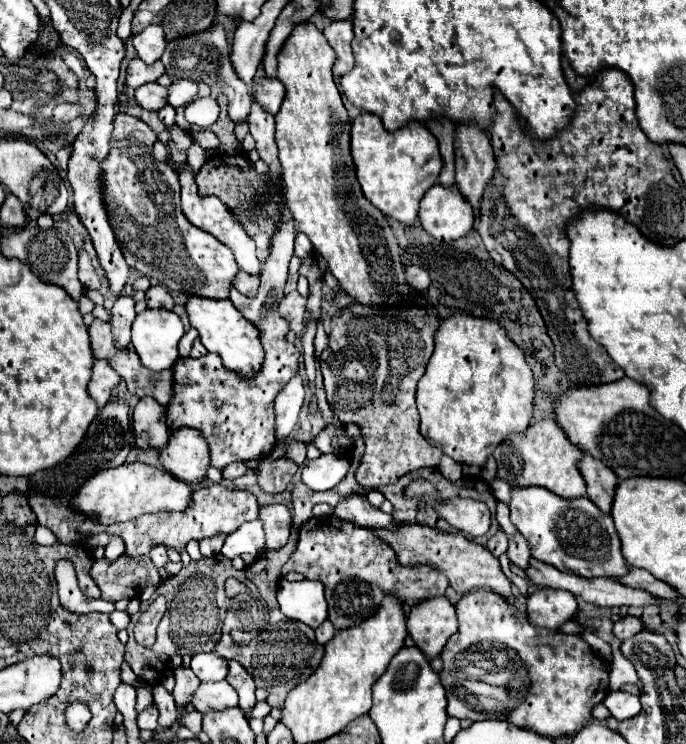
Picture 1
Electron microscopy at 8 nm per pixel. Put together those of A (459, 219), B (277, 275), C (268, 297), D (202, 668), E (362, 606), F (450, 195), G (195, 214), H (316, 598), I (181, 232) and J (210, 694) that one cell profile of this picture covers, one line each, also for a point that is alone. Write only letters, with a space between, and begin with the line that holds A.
A F
B C
D
E
G
H
I
J

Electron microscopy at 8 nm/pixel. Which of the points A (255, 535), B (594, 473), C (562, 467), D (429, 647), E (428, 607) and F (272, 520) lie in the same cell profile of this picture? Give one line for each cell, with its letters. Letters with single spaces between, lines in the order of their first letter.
A
B
C
D E
F

